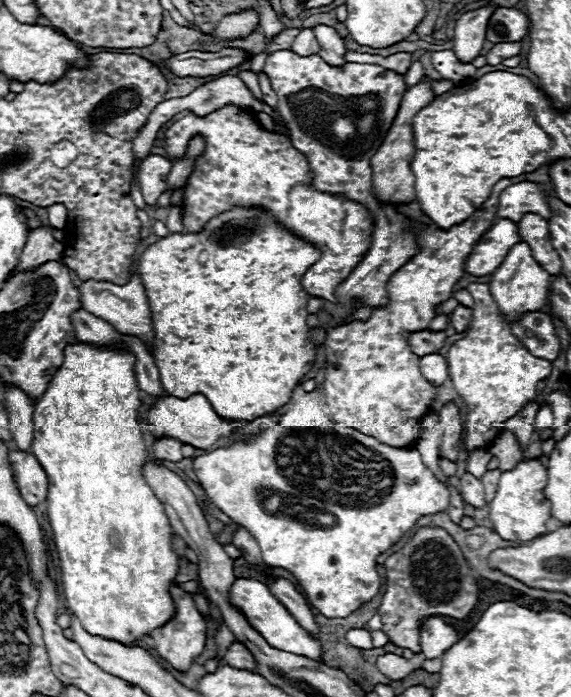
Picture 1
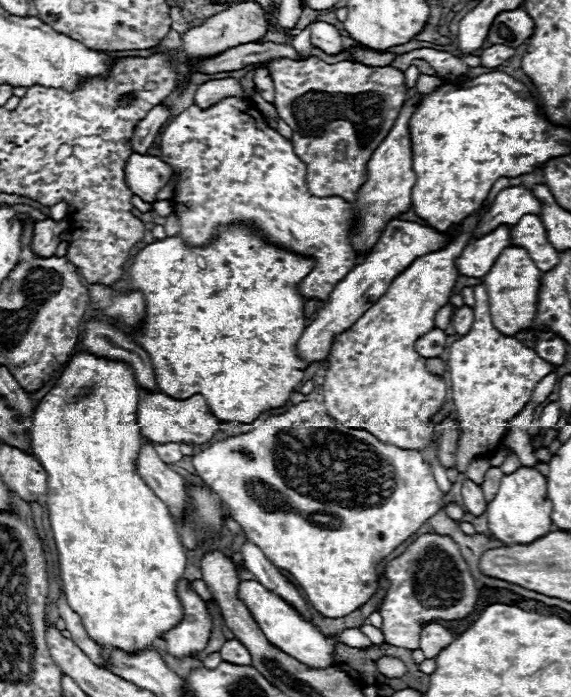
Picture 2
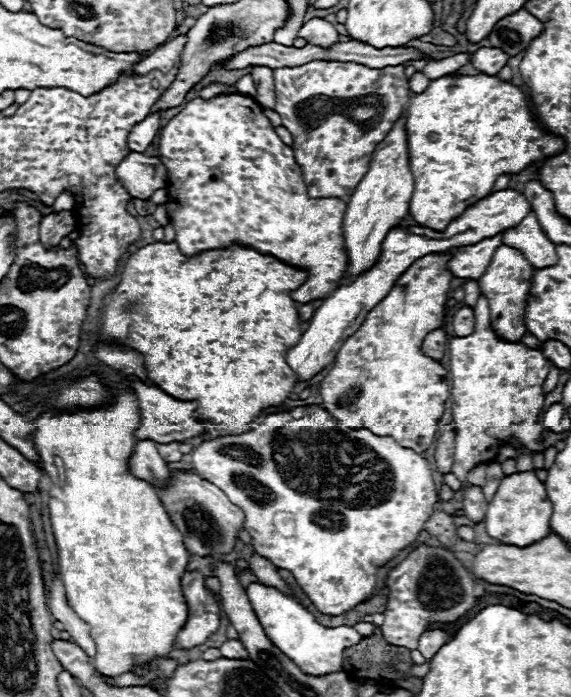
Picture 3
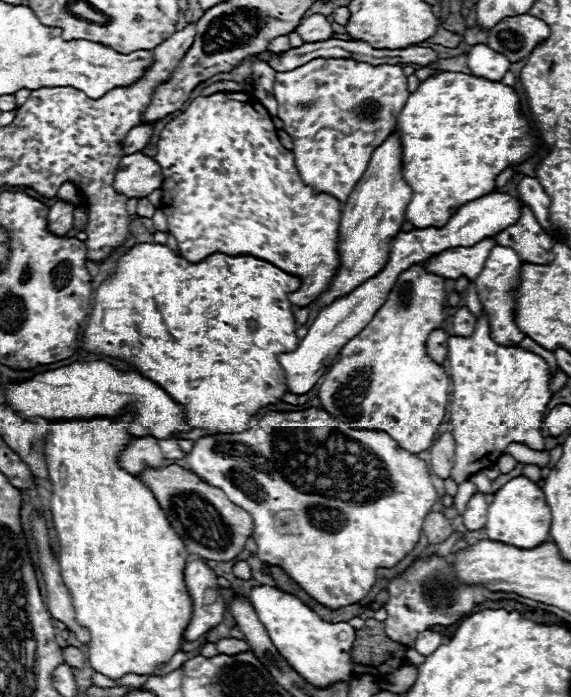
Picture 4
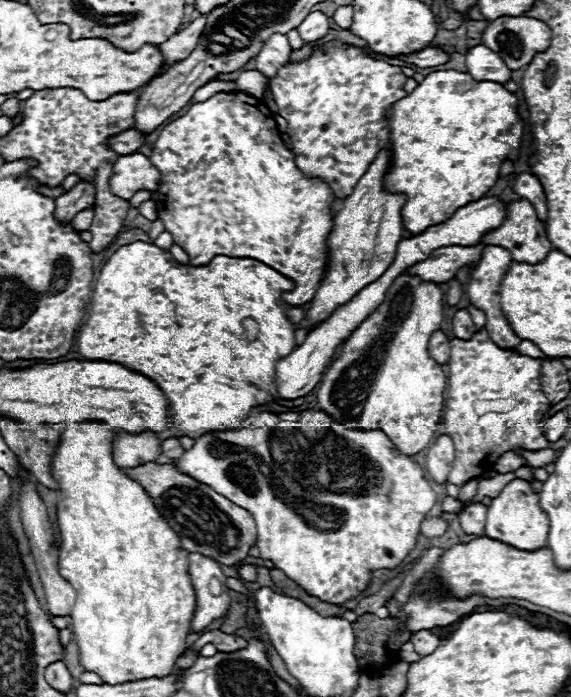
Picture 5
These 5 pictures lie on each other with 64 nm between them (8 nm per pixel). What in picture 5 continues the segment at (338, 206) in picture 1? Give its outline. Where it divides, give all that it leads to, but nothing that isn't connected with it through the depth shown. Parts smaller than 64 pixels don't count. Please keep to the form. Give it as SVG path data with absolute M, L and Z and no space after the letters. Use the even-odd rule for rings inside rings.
M218 92L212 98L208 98L206 102L194 104L190 106L190 110L176 118L174 122L170 122L158 136L154 148L152 148L152 156L150 162L154 162L154 166L158 166L160 172L160 184L158 184L158 200L156 200L156 212L158 218L164 222L166 232L170 232L174 236L174 242L184 248L184 252L190 256L190 264L192 266L204 266L208 264L214 256L224 254L224 256L234 256L234 258L254 258L260 262L266 262L268 266L272 266L274 270L278 270L280 274L288 276L294 282L294 290L290 292L282 292L282 298L286 300L286 304L290 306L302 306L306 302L310 302L320 286L320 280L324 276L324 266L326 266L326 238L328 232L332 228L332 214L334 210L330 210L332 204L332 190L330 186L326 186L326 182L322 178L308 178L302 174L302 170L296 166L294 162L294 154L292 150L288 150L282 142L282 138L276 134L276 122L274 122L274 114L268 110L268 106L264 106L258 98L248 96L244 92Z

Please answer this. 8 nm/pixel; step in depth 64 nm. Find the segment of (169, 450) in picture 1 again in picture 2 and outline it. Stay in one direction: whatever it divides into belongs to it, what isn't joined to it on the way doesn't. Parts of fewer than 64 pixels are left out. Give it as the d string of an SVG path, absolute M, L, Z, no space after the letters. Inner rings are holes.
M176 442L154 444L154 450L156 450L156 454L162 458L162 462L166 462L166 464L174 464L174 462L178 462L178 460L182 458L182 454L180 454L180 444L176 444Z

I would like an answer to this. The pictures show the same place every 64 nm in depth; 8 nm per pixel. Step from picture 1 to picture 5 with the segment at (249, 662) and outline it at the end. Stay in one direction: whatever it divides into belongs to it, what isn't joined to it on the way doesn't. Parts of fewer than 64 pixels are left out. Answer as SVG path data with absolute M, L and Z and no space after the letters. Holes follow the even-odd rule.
M210 630L210 632L204 632L196 642L194 642L194 648L200 650L204 644L214 644L218 648L218 652L236 652L236 650L242 650L248 646L248 642L236 634L224 634L220 630Z

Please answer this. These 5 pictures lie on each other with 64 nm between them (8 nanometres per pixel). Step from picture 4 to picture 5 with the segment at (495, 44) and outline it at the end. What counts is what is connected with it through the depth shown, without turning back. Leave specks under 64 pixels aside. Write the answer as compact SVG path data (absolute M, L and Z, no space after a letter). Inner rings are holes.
M502 16L484 28L482 44L490 46L490 50L494 50L506 62L506 66L510 66L510 70L520 70L532 62L534 54L538 54L550 46L550 28L536 18Z

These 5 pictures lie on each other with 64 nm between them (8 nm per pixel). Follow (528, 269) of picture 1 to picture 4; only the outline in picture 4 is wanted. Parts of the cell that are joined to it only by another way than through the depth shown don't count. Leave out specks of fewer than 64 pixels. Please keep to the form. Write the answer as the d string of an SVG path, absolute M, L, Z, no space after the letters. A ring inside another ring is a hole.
M494 246L484 262L484 268L482 272L472 280L472 284L476 286L476 292L478 292L478 298L480 298L480 304L482 308L486 310L488 314L488 322L490 322L490 336L494 338L494 342L502 344L502 346L516 346L522 342L524 334L518 330L516 322L514 322L514 300L512 296L508 294L510 288L514 288L518 284L518 272L520 272L520 266L524 262L518 258L518 254L512 250L512 248L506 248L506 246Z

